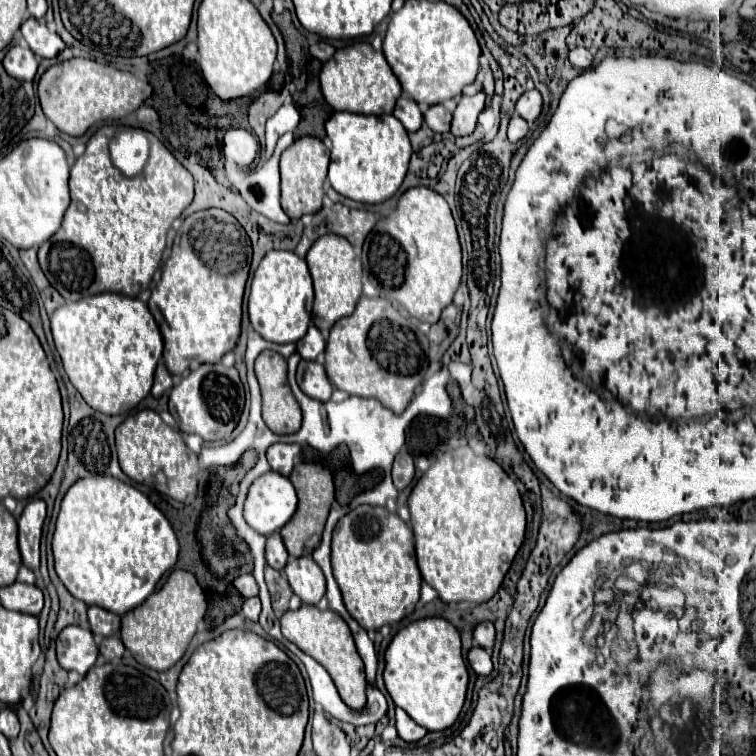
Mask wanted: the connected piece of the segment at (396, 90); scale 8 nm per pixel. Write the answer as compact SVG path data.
M368 42L336 50L336 54L320 70L320 90L334 110L360 112L360 114L390 114L400 96L400 84L390 70L382 52L374 50Z

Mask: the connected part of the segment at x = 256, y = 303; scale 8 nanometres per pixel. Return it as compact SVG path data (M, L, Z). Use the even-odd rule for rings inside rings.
M270 250L262 258L252 278L252 290L248 298L250 324L268 342L298 342L306 334L308 324L312 320L312 314L308 310L308 302L312 300L312 278L306 260L298 258L294 252L288 250Z

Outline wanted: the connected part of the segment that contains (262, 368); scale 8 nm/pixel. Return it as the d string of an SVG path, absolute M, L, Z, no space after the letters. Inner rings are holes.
M264 350L254 364L262 392L262 418L274 434L292 434L302 424L302 412L286 380L284 358L278 352Z

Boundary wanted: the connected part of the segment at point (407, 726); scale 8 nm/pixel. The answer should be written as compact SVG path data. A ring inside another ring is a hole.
M396 708L396 730L404 742L416 742L426 734L426 728L418 726L402 708Z

